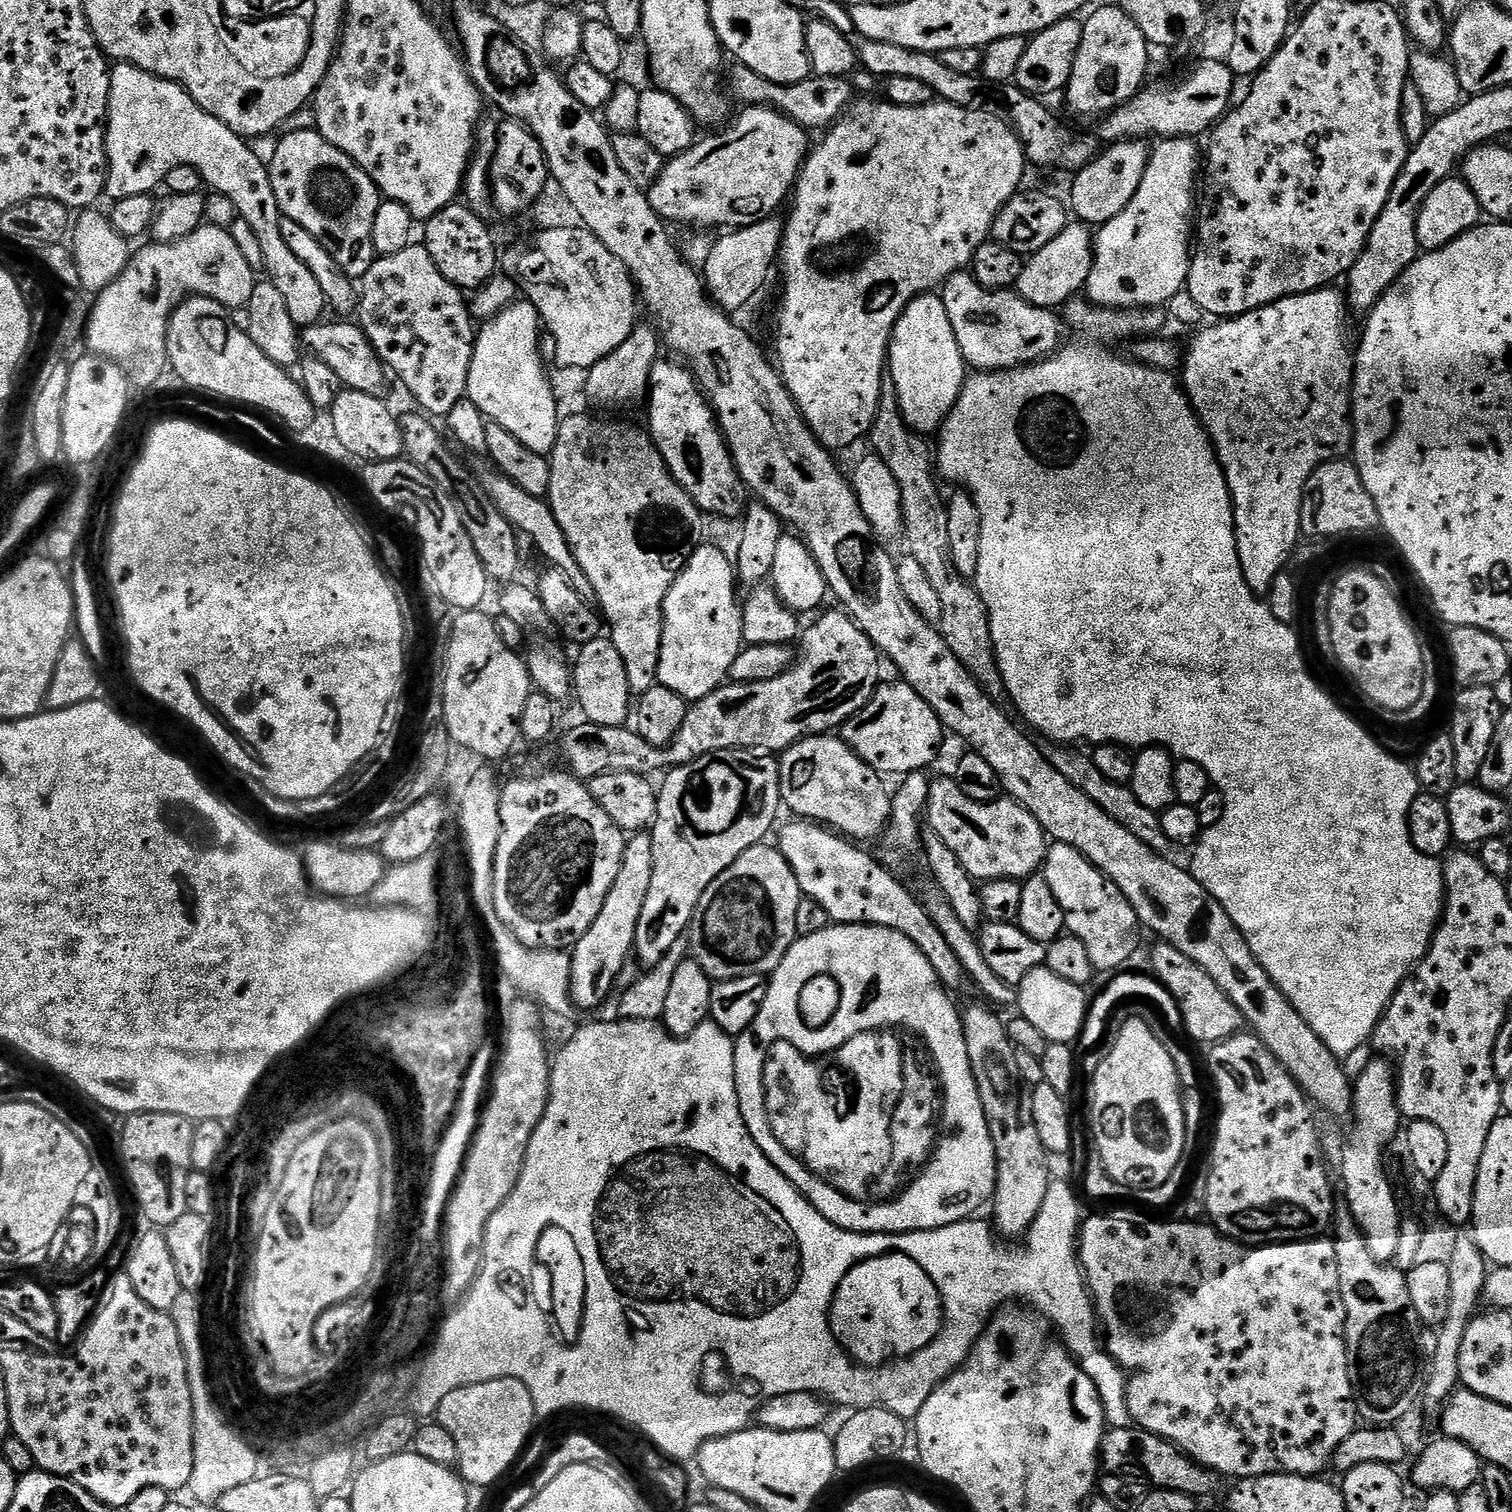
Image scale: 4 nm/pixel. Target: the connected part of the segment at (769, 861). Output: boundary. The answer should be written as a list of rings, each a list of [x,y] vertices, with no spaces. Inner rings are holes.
[[[767,843],[755,844],[734,861],[710,886],[694,910],[692,926],[686,936],[686,944],[692,947],[691,959],[707,976],[713,980],[746,978],[747,976],[767,977],[779,969],[782,958],[794,947],[798,937],[795,930],[795,919],[802,893],[794,878],[794,870],[786,862],[779,847],[767,848]]]

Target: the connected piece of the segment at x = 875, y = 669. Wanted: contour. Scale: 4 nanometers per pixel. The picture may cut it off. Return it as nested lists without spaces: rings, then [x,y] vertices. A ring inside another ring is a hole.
[[[837,610],[819,616],[815,617],[817,620],[809,628],[807,625],[803,629],[795,663],[784,674],[770,681],[753,684],[728,682],[706,694],[689,707],[686,718],[682,718],[682,726],[678,734],[662,748],[646,742],[646,738],[642,738],[628,726],[615,728],[587,722],[574,725],[560,744],[561,750],[564,751],[564,760],[568,763],[565,764],[567,771],[585,782],[607,772],[629,772],[652,778],[655,777],[655,772],[663,773],[668,769],[680,768],[683,764],[689,764],[718,750],[750,748],[780,754],[785,748],[797,744],[807,736],[822,736],[839,729],[840,725],[846,723],[853,714],[861,712],[866,707],[876,689],[880,687],[882,656],[872,645],[870,637],[856,625],[856,621],[847,612]]]

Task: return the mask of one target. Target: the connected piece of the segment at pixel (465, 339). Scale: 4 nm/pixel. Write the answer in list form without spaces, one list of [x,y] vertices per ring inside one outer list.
[[[420,242],[409,244],[406,250],[398,250],[398,254],[377,258],[370,266],[370,270],[366,270],[366,274],[358,284],[358,323],[360,328],[374,346],[374,350],[379,354],[380,361],[385,368],[388,369],[395,379],[397,376],[404,383],[405,390],[421,404],[419,407],[432,418],[437,418],[436,416],[440,416],[440,418],[448,417],[450,410],[454,410],[454,406],[458,406],[458,402],[465,399],[468,390],[468,375],[470,374],[470,362],[472,361],[474,346],[476,345],[476,332],[474,327],[472,328],[474,317],[470,311],[470,304],[466,296],[464,300],[464,296],[465,293],[461,289],[453,286],[446,278],[442,278],[442,270],[438,270],[438,266],[434,266],[434,258],[430,258],[430,250],[425,248],[423,243]]]

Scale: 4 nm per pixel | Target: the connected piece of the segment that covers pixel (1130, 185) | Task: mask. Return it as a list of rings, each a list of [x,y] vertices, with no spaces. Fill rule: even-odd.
[[[1121,140],[1118,144],[1109,144],[1095,160],[1075,173],[1070,208],[1077,221],[1089,226],[1099,226],[1126,210],[1148,165],[1150,148],[1146,145],[1147,143],[1139,140]]]

